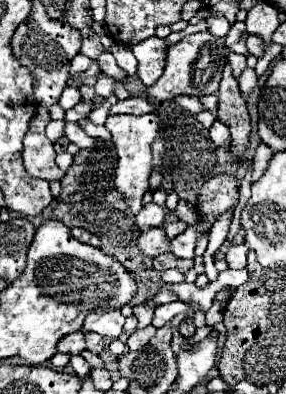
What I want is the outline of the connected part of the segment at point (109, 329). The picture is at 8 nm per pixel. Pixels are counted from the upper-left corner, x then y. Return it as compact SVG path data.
M111 309L107 313L95 313L95 311L91 311L85 317L83 329L85 331L95 331L95 333L99 333L103 337L119 337L123 323L125 323L125 317L121 315L119 309Z

